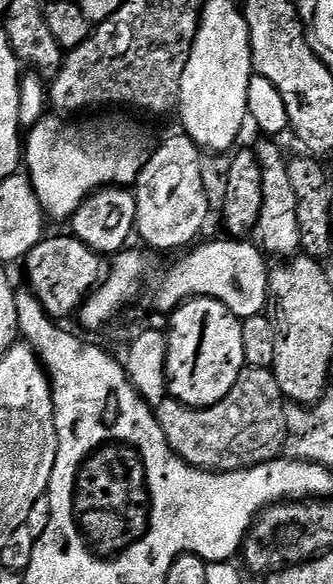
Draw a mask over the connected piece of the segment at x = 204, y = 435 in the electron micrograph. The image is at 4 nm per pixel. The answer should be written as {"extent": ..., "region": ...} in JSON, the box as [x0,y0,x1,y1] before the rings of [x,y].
{"extent":[158,366,287,471],"region":[[[249,366],[238,377],[231,393],[212,407],[193,409],[175,401],[162,403],[158,408],[158,418],[172,450],[192,467],[203,467],[205,471],[241,471],[281,458],[287,435],[284,416],[286,400],[280,392],[275,374],[267,366],[264,367]]]}

